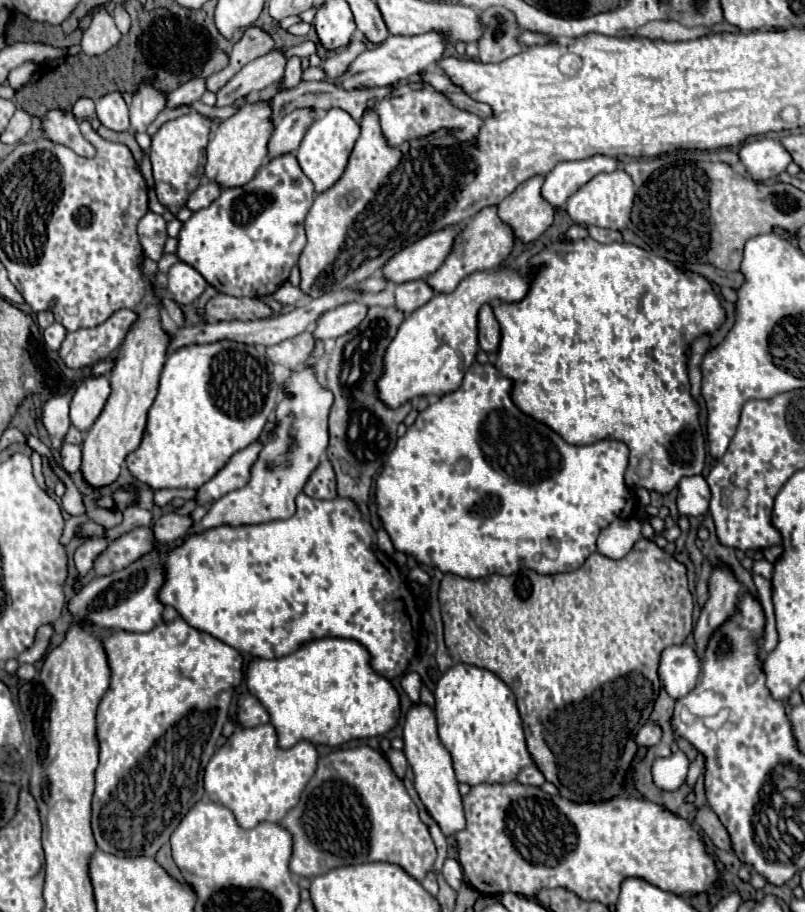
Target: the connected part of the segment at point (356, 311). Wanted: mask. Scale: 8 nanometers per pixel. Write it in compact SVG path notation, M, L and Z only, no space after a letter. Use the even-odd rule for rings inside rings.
M348 302L334 310L328 310L320 316L314 330L314 338L320 338L320 340L340 338L344 336L344 332L350 332L352 328L356 328L366 314L368 314L368 306L358 302Z

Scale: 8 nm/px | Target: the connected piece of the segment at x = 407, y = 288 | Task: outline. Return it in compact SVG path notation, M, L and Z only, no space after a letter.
M412 280L396 286L396 308L406 316L424 306L434 296L434 290L424 280Z

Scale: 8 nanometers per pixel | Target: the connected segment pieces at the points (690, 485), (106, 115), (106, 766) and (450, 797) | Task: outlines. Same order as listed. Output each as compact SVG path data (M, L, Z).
M690 476L680 480L680 514L702 516L708 512L710 490L702 476Z
M120 92L106 94L96 100L96 116L102 122L102 126L114 130L114 132L126 132L130 128L128 122L128 106Z
M182 616L174 618L172 622L160 622L154 630L150 632L126 632L126 630L114 630L106 640L104 648L108 654L110 670L112 670L112 680L110 688L104 694L100 706L98 706L98 740L100 740L100 764L96 770L96 792L92 800L92 830L96 844L102 852L116 854L116 856L156 856L156 852L170 840L172 832L180 824L180 820L188 814L188 810L204 798L204 768L212 754L216 752L216 740L222 734L222 726L228 720L230 704L234 698L234 688L240 684L244 678L244 660L242 654L216 640L214 636L208 636L208 632L200 632L192 628Z
M424 704L412 706L412 710L406 716L404 754L408 758L408 764L412 766L412 772L414 772L414 788L418 792L422 804L430 812L430 816L438 822L442 834L454 836L456 832L464 830L466 816L464 816L464 808L462 808L462 796L458 792L458 780L456 780L456 774L452 768L452 756L438 738L434 712Z

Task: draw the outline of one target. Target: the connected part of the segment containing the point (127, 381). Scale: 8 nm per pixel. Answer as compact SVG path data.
M150 304L142 314L138 314L138 320L134 322L132 330L128 332L126 340L120 346L120 352L116 356L116 366L110 372L112 394L102 414L98 416L98 420L94 422L94 426L88 430L84 438L82 476L88 486L104 488L114 484L120 476L126 456L140 446L146 428L148 408L156 398L158 378L166 362L166 350L168 350L168 336L160 324L160 306Z

